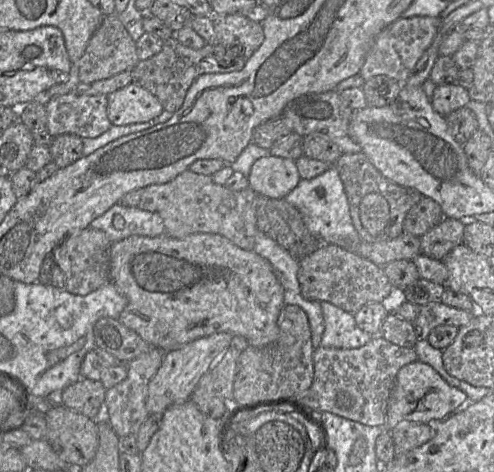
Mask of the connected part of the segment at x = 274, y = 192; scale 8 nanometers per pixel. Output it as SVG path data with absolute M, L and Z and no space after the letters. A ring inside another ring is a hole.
M269 155L255 161L248 176L249 187L265 198L282 199L299 183L296 162Z

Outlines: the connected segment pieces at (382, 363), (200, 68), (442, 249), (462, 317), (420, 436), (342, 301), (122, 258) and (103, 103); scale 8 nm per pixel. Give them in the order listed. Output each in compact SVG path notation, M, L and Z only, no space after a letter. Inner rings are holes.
M379 335L355 349L320 346L314 351L312 385L291 397L316 412L331 412L367 426L384 426L397 373L403 366L415 361L418 361L418 357L413 348L393 344Z
M174 37L164 41L162 50L153 57L139 61L131 70L132 82L152 93L164 110L174 113L184 103L186 94L194 80L202 74L229 73L241 70L247 59L232 56L222 45L206 44L195 50L182 45Z
M444 217L420 237L421 254L442 260L454 247L463 243L465 221Z
M442 302L428 303L421 306L417 318L412 322L418 340L427 340L437 326L452 325L457 328L467 325L474 314L448 306Z
M402 422L392 430L396 456L407 453L431 440L436 434L427 423Z
M322 244L298 263L298 281L303 298L327 301L353 315L368 303L382 302L393 288L384 272L384 266L378 266L335 244Z
M196 233L184 238L171 238L167 235L158 237L145 237L133 235L118 242L112 243L110 247L110 275L109 280L117 290L127 299L127 305L121 312L118 320L125 327L136 332L152 348L158 348L164 352L172 351L184 345L212 334L227 332L234 336L244 337L249 346L265 347L275 342L279 337L278 317L284 308L284 289L275 270L268 260L261 257L255 251L244 250L226 237L219 234Z
M73 92L55 96L44 103L47 131L53 137L70 134L96 138L111 126L107 116L107 95L80 95Z

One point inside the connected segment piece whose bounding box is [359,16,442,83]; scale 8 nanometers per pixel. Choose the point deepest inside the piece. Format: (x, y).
(397, 48)

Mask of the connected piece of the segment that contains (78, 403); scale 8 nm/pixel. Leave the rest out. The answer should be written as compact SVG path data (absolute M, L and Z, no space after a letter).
M81 378L79 381L62 390L61 403L69 409L94 419L99 412L100 406L105 403L106 391L101 381Z

